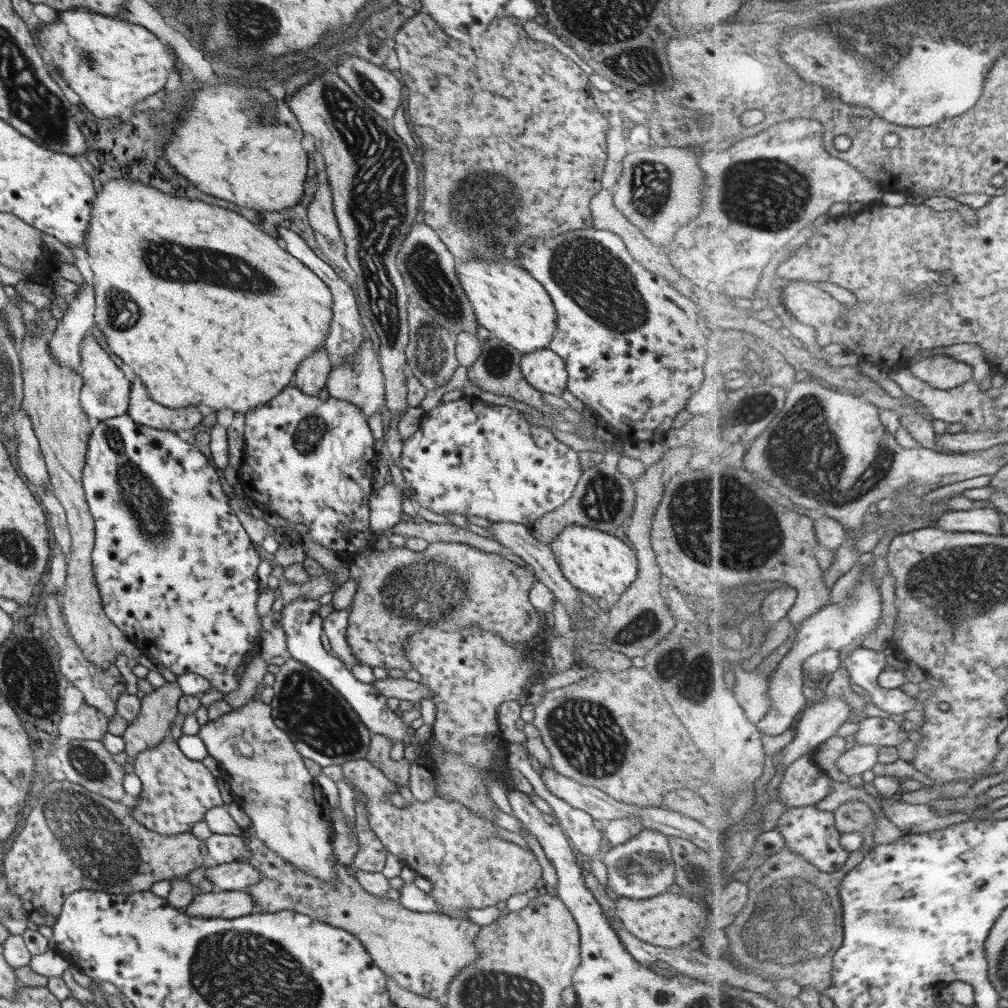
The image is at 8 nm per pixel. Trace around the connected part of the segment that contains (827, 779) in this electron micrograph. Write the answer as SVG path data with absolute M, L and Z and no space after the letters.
M807 753L784 772L777 795L787 808L807 807L827 798L832 784L834 779L813 760L813 753Z

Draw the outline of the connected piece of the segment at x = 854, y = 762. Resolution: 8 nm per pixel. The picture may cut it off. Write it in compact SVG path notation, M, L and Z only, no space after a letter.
M852 744L847 751L842 754L842 757L838 760L838 769L852 780L857 780L860 774L871 770L875 764L877 764L877 752L879 748L876 744Z

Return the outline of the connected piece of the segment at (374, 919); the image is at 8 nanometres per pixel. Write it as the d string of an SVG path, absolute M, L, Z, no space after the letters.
M248 833L241 835L241 838L246 842L248 846L250 856L244 860L249 863L252 867L256 868L256 871L260 874L260 879L256 881L255 884L245 888L245 892L254 900L255 912L259 913L272 913L279 911L293 911L302 915L307 915L311 917L314 921L323 921L324 923L330 924L335 928L342 928L347 933L350 933L355 939L359 940L359 943L364 946L364 949L367 951L367 954L371 957L371 960L377 965L377 968L384 972L387 976L390 976L401 988L413 992L413 994L418 994L428 999L437 999L442 1000L446 994L448 984L451 980L454 979L454 976L462 969L465 968L468 964L471 964L478 959L478 952L476 951L475 945L473 945L473 939L475 939L475 934L479 932L480 925L472 923L471 921L466 921L465 919L460 918L451 918L447 915L442 915L441 913L436 912L413 912L403 908L399 902L395 902L384 896L375 896L374 894L369 894L365 892L360 886L355 878L351 878L346 871L346 868L341 863L336 863L333 867L333 870L336 874L336 882L323 882L320 878L315 876L309 876L307 873L295 868L292 864L289 864L287 861L284 861L280 856L277 856L272 850L269 850L259 839L253 837L253 833Z

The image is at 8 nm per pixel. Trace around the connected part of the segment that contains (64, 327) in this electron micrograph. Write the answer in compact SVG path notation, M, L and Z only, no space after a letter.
M77 283L79 289L74 299L71 299L71 303L67 303L68 307L65 314L59 321L57 321L56 329L51 335L51 339L48 340L48 349L52 354L52 357L62 366L69 367L75 370L80 361L80 347L85 331L94 324L94 290L91 285L87 283Z

